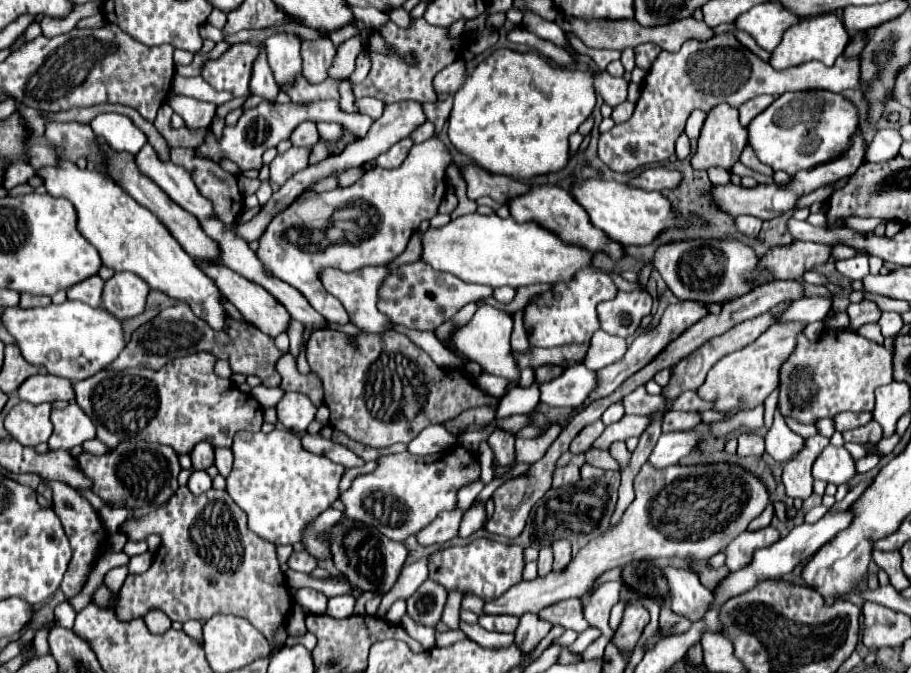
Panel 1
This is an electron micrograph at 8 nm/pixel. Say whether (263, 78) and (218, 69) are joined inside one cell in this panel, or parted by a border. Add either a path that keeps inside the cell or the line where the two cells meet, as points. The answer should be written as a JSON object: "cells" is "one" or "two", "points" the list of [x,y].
{"cells":"two","points":[[251,94],[249,82],[251,79],[253,62],[256,62],[257,56],[260,54],[260,45]]}

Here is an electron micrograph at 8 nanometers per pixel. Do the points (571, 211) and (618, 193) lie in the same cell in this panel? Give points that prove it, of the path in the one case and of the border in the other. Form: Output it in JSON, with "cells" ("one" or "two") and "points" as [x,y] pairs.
{"cells":"two","points":[[570,192],[575,202],[585,209],[593,226],[605,232],[606,237],[610,241],[618,242],[624,246]]}

